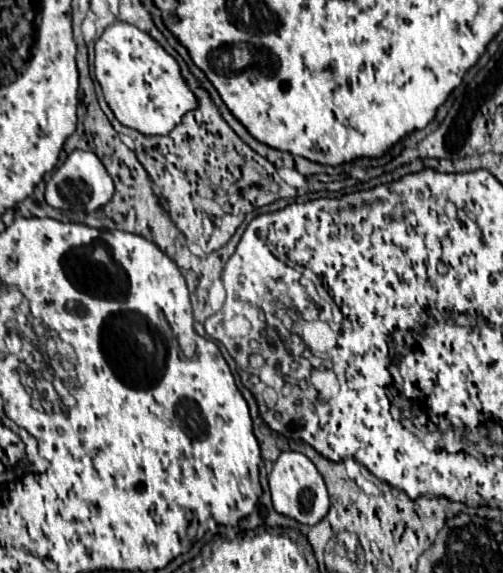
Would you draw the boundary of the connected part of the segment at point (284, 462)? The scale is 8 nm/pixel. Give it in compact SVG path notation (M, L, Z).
M283 452L279 456L269 474L269 488L275 510L283 516L295 518L301 524L317 524L319 520L325 518L329 510L329 496L325 482L317 472L317 468L313 466L313 462L301 452Z

